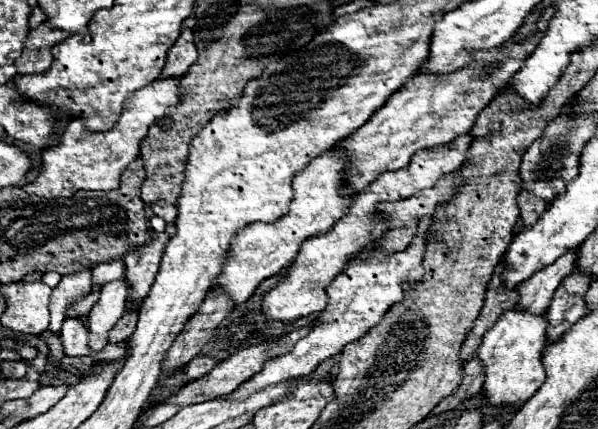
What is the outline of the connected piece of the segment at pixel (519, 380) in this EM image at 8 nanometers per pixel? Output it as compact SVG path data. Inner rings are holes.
M508 310L494 328L486 332L478 358L484 368L482 392L492 408L520 408L544 384L542 350L546 346L546 328L548 322L544 316L534 316L526 310Z

